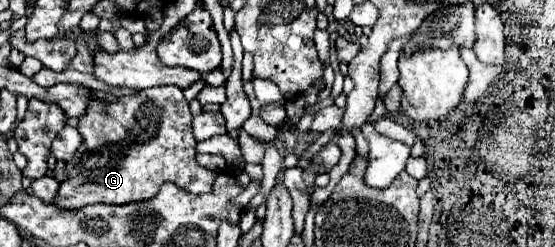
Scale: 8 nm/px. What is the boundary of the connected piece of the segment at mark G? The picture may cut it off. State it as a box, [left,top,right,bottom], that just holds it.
[55,86,217,210]

